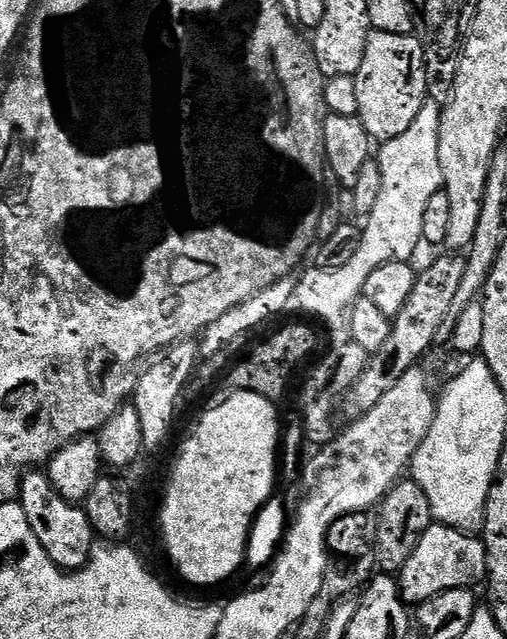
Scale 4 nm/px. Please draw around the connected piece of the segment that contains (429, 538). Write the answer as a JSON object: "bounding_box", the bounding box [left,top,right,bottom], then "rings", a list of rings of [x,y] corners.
{"bounding_box":[398,524,488,604],"rings":[[[434,524],[418,540],[418,548],[414,548],[414,556],[400,569],[398,581],[405,603],[419,604],[447,590],[476,588],[487,576],[488,549],[475,533]]]}

